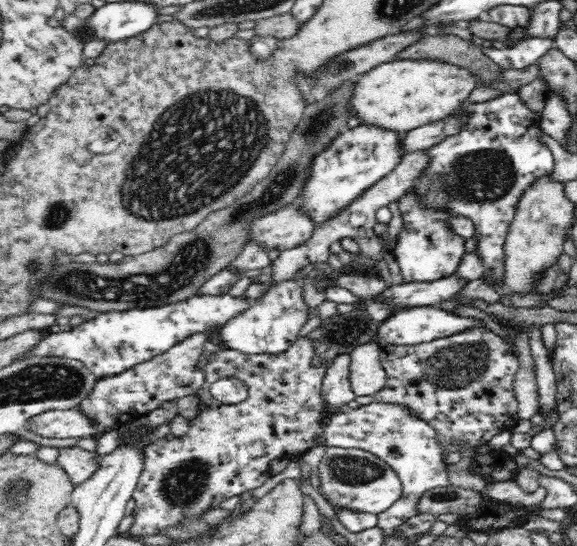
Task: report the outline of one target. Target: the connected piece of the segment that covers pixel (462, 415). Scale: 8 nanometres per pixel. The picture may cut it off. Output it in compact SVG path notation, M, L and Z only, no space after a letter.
M480 324L479 327L472 327L451 337L438 338L415 346L381 349L381 367L386 372L386 383L374 394L374 400L404 404L415 416L426 420L436 430L437 438L443 446L443 454L454 450L450 443L455 440L466 446L481 447L495 434L512 429L521 419L514 389L519 364L515 345L486 327L485 324Z

